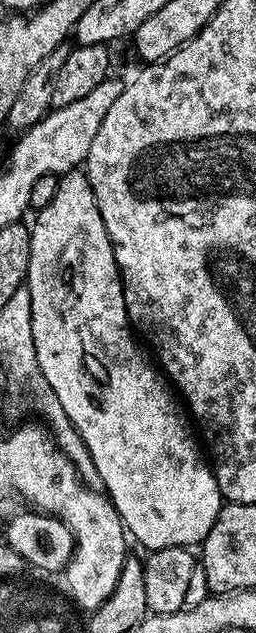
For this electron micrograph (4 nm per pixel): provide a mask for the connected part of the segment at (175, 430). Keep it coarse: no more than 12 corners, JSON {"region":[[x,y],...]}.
{"region":[[85,170],[30,227],[46,383],[147,552],[224,500]]}

